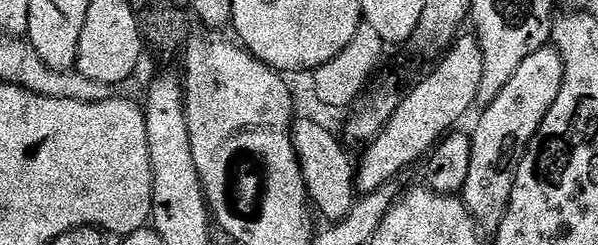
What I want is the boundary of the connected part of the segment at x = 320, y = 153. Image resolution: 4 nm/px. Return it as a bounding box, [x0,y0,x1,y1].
[293,116,355,222]

